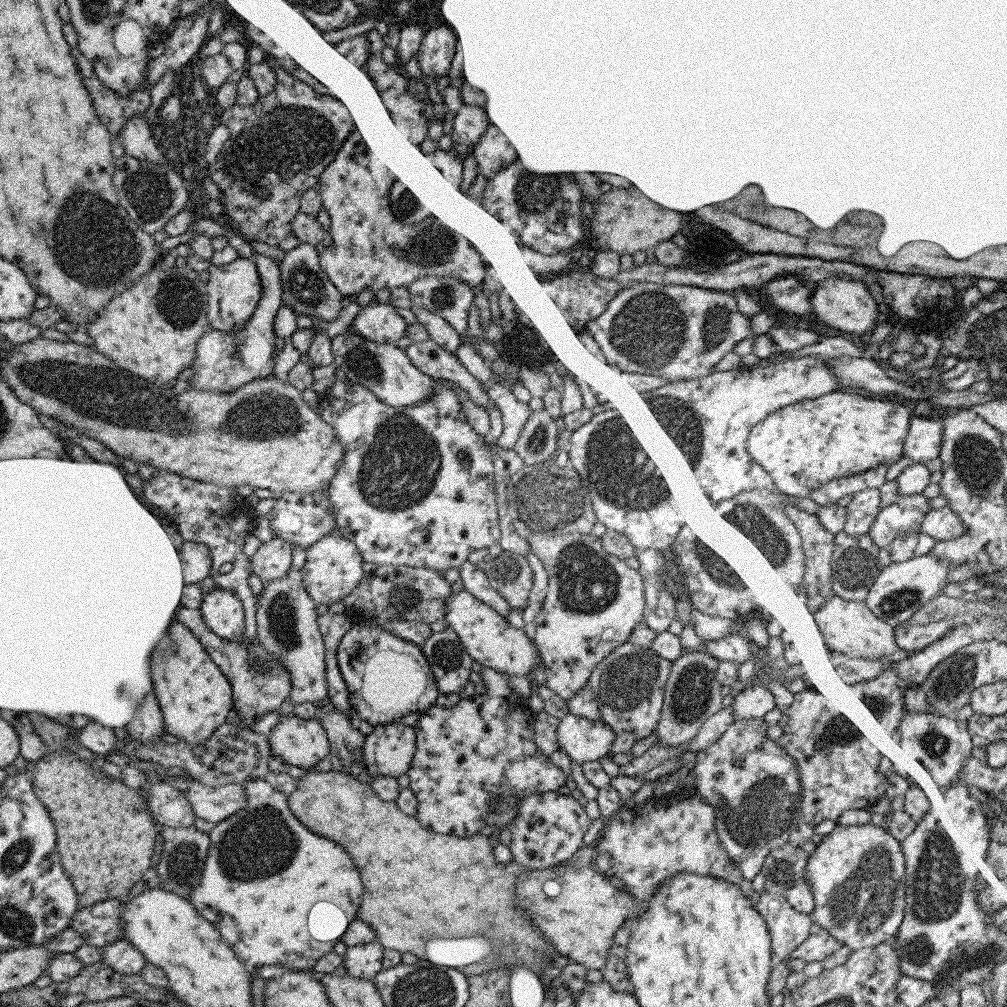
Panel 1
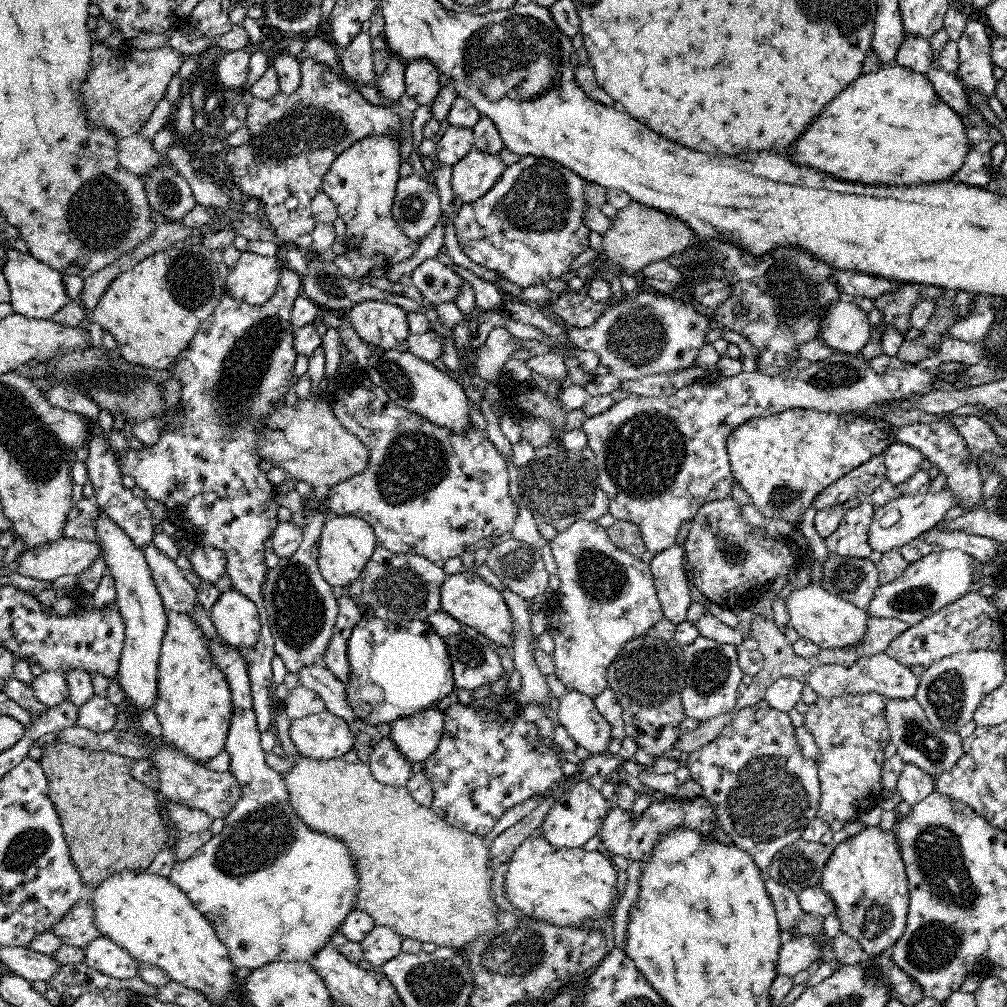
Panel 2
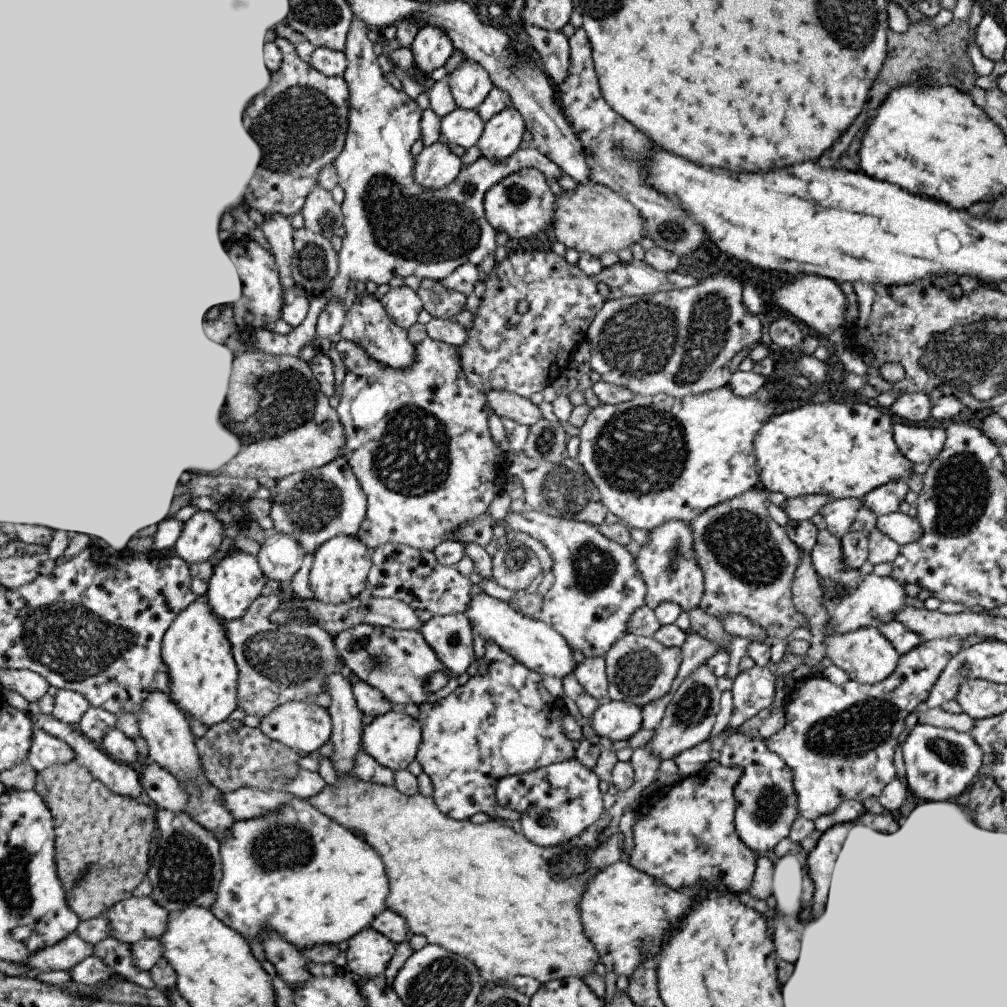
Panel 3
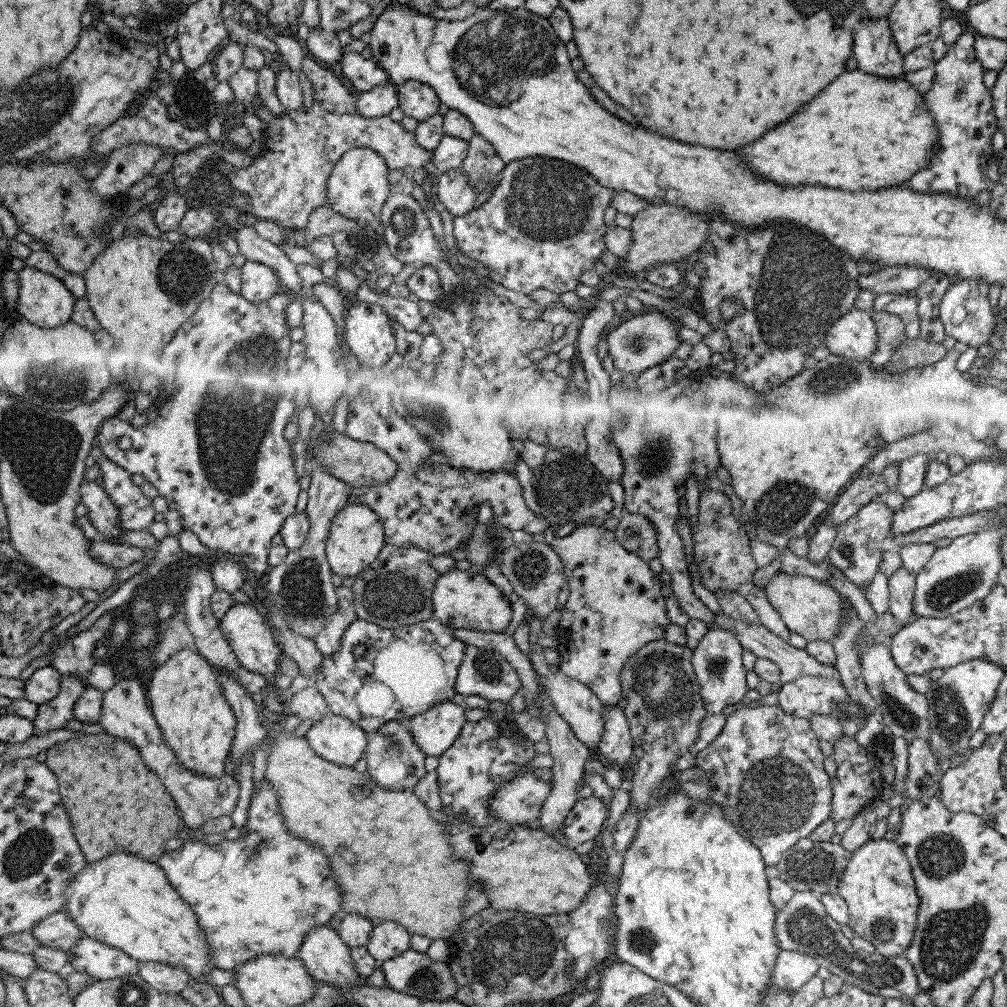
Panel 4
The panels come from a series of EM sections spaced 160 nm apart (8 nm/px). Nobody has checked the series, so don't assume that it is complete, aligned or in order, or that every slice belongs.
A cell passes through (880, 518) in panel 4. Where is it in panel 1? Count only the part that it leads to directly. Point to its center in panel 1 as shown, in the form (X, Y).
(864, 507)

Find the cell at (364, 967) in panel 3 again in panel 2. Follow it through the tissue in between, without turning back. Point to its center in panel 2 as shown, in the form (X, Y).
(381, 945)

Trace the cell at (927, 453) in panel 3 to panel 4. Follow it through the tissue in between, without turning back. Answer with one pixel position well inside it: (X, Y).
(911, 471)

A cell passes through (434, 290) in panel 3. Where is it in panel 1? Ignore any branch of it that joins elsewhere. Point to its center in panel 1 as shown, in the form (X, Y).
(440, 332)

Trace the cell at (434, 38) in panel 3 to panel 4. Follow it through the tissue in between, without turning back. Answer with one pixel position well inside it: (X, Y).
(419, 102)

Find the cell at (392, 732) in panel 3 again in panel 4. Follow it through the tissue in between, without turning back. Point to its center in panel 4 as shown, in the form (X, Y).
(435, 730)

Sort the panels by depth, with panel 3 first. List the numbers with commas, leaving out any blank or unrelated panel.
3, 1, 2, 4

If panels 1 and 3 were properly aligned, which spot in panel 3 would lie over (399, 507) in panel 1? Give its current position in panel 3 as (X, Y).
(411, 497)

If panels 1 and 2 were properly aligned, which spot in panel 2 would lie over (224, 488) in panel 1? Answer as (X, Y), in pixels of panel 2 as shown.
(238, 476)

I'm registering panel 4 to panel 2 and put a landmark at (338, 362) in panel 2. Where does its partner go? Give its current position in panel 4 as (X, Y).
(332, 365)

